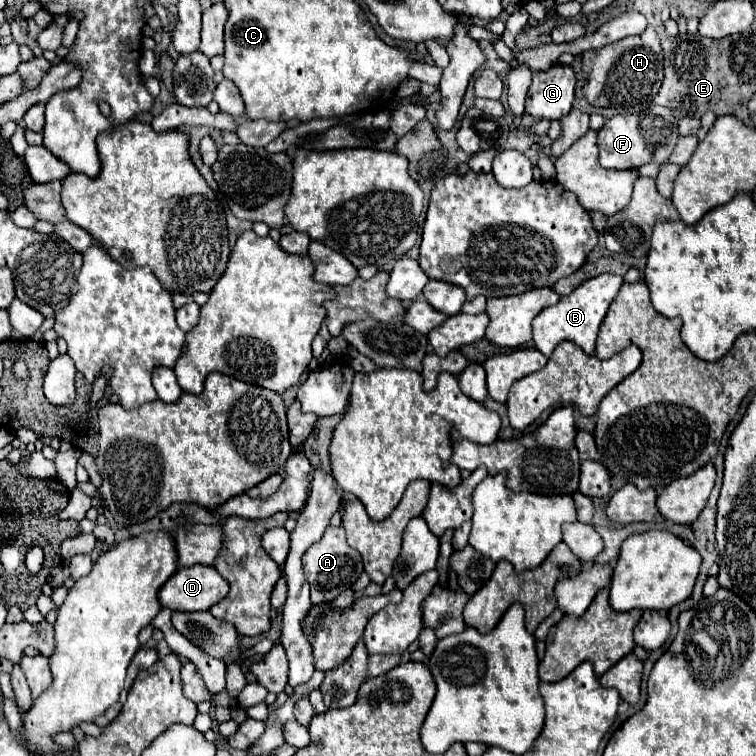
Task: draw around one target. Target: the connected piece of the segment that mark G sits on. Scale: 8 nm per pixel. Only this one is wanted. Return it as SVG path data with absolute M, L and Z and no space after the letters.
M555 63L547 71L533 71L533 83L525 99L525 113L535 119L561 119L571 111L575 97L575 73Z

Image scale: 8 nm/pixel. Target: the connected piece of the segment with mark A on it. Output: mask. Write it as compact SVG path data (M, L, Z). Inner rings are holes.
M329 525L325 535L311 545L311 549L303 557L303 567L305 567L305 577L311 585L311 603L321 605L327 601L333 601L343 589L349 589L357 577L363 573L363 563L359 551L347 545L345 539L345 529L343 527L333 527Z

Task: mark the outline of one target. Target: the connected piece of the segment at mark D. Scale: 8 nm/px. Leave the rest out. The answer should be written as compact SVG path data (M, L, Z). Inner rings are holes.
M209 565L181 567L161 587L159 601L171 611L207 611L229 593L229 583Z

